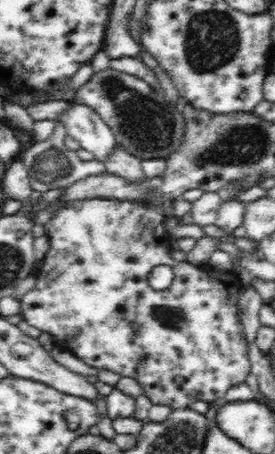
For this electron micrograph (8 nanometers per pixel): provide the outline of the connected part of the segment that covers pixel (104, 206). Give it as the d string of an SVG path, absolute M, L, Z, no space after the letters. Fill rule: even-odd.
M85 198L85 200L63 202L53 214L53 218L43 224L50 246L40 265L41 270L39 270L35 286L19 300L20 308L29 325L39 331L48 332L55 338L55 346L68 350L90 367L111 370L120 377L135 379L143 389L143 395L151 400L152 405L163 404L172 410L191 409L193 402L202 401L209 404L217 400L223 401L227 390L236 384L245 383L251 372L248 343L238 307L239 293L243 290L244 284L234 271L217 270L212 266L197 266L187 261L175 260L170 253L172 238L164 229L164 222L164 214L156 206L145 202L105 198ZM159 264L167 264L174 271L171 285L161 291L154 290L147 282L147 274Z

